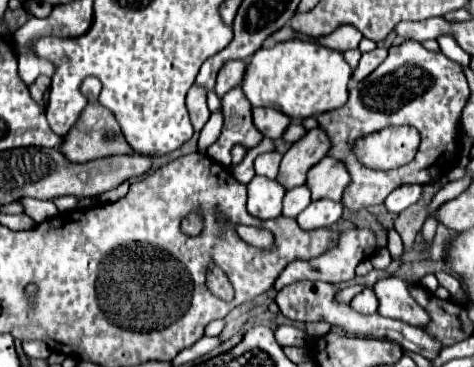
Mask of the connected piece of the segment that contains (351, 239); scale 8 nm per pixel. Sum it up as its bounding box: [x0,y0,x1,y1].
[274,229,376,291]

